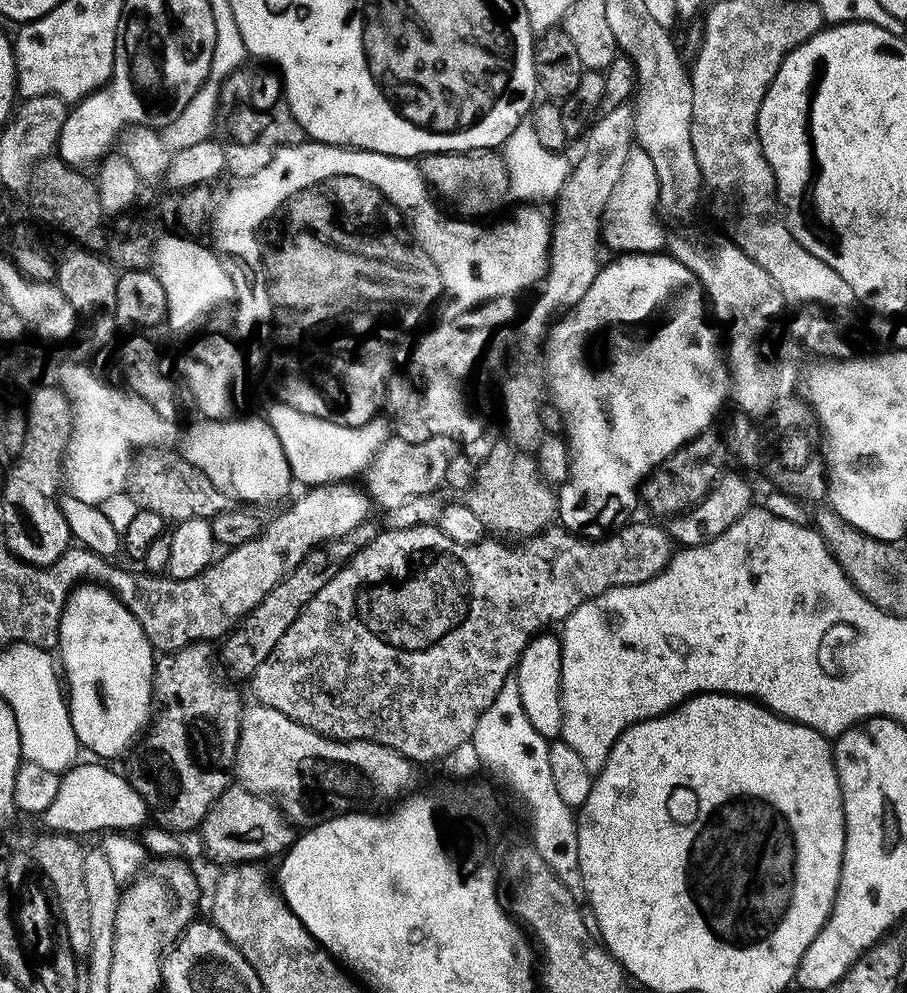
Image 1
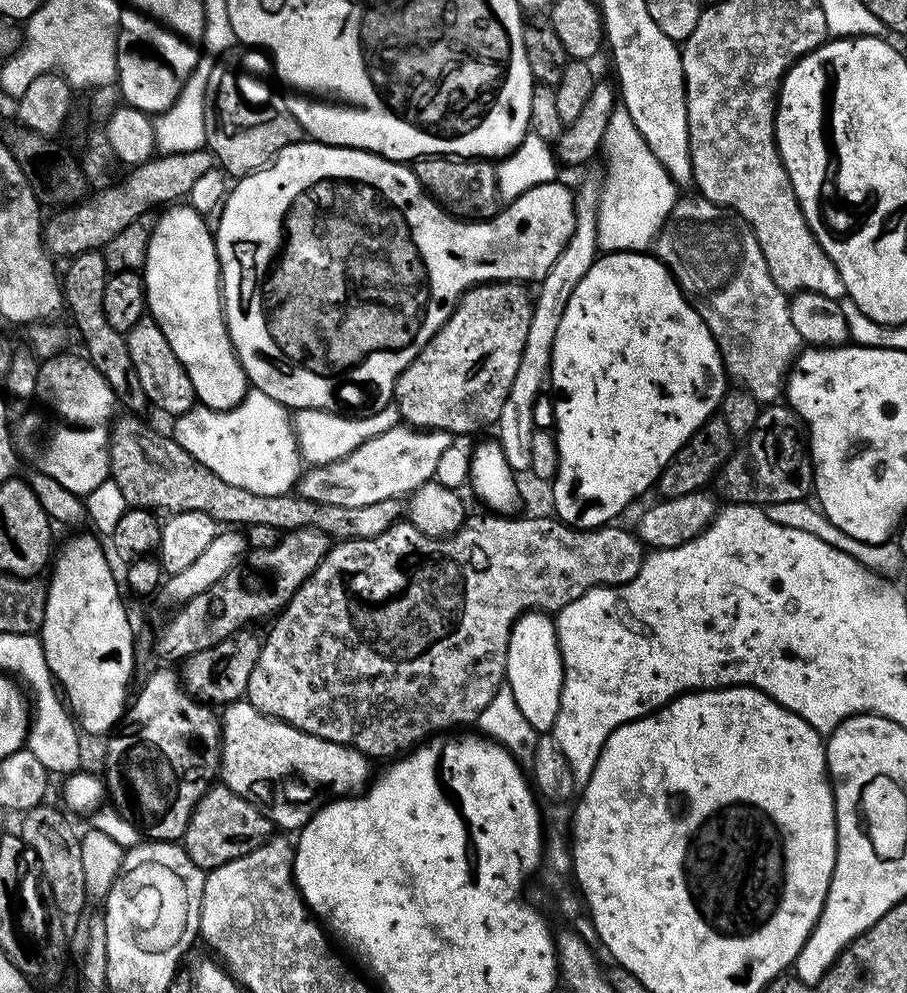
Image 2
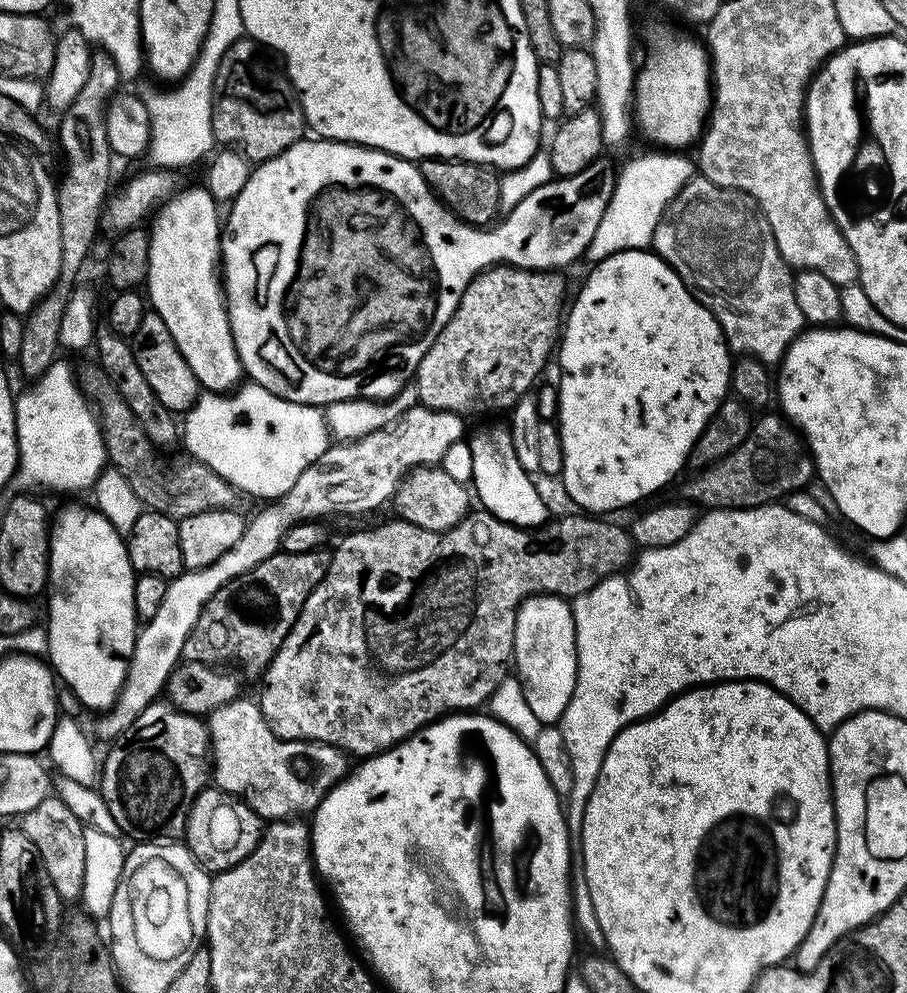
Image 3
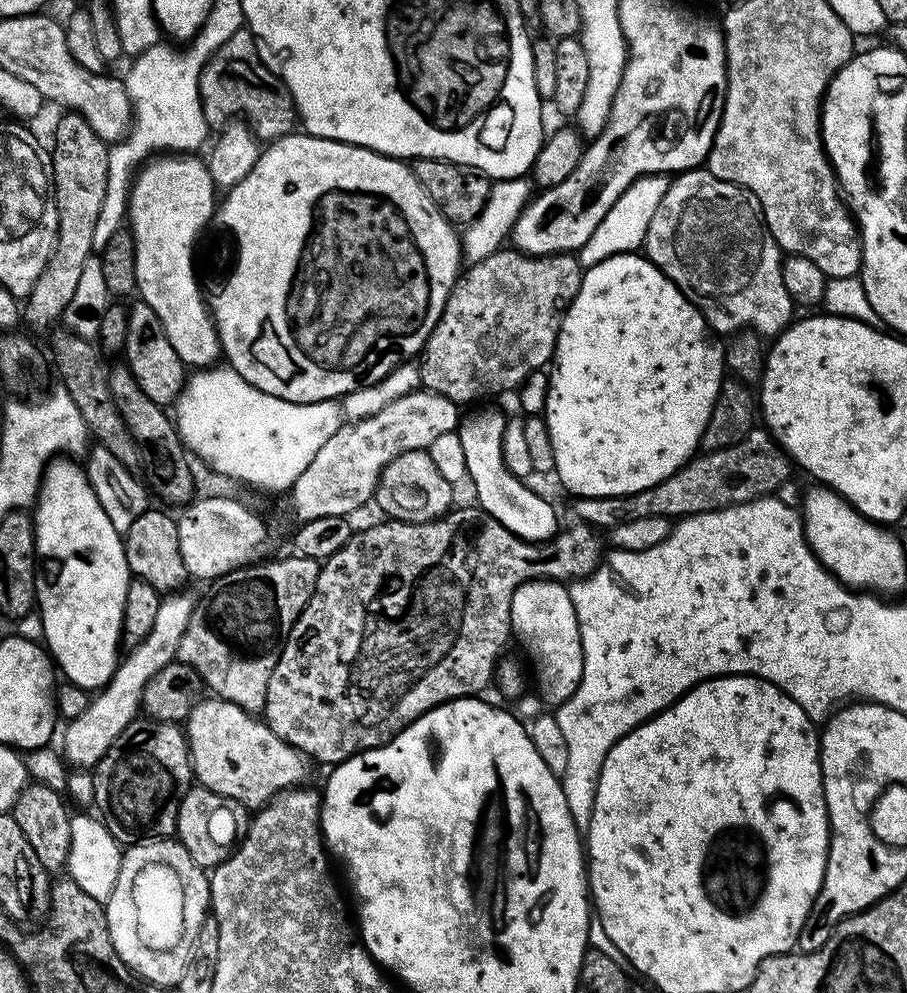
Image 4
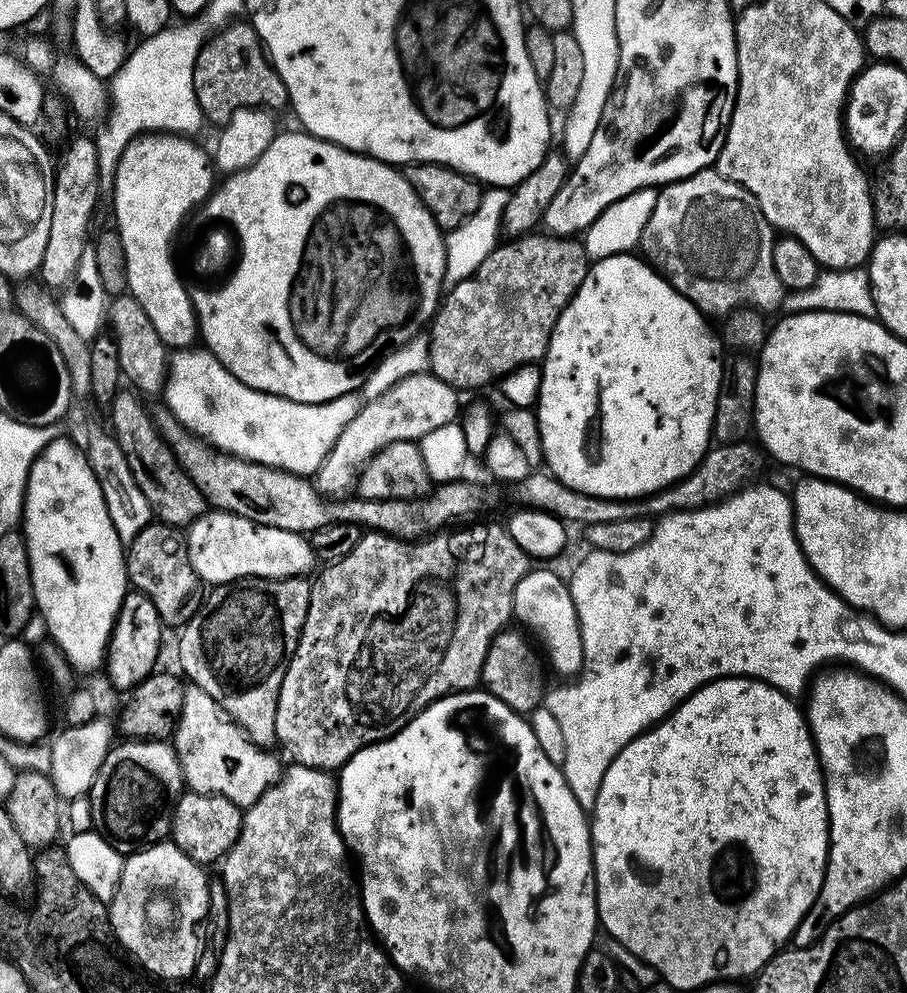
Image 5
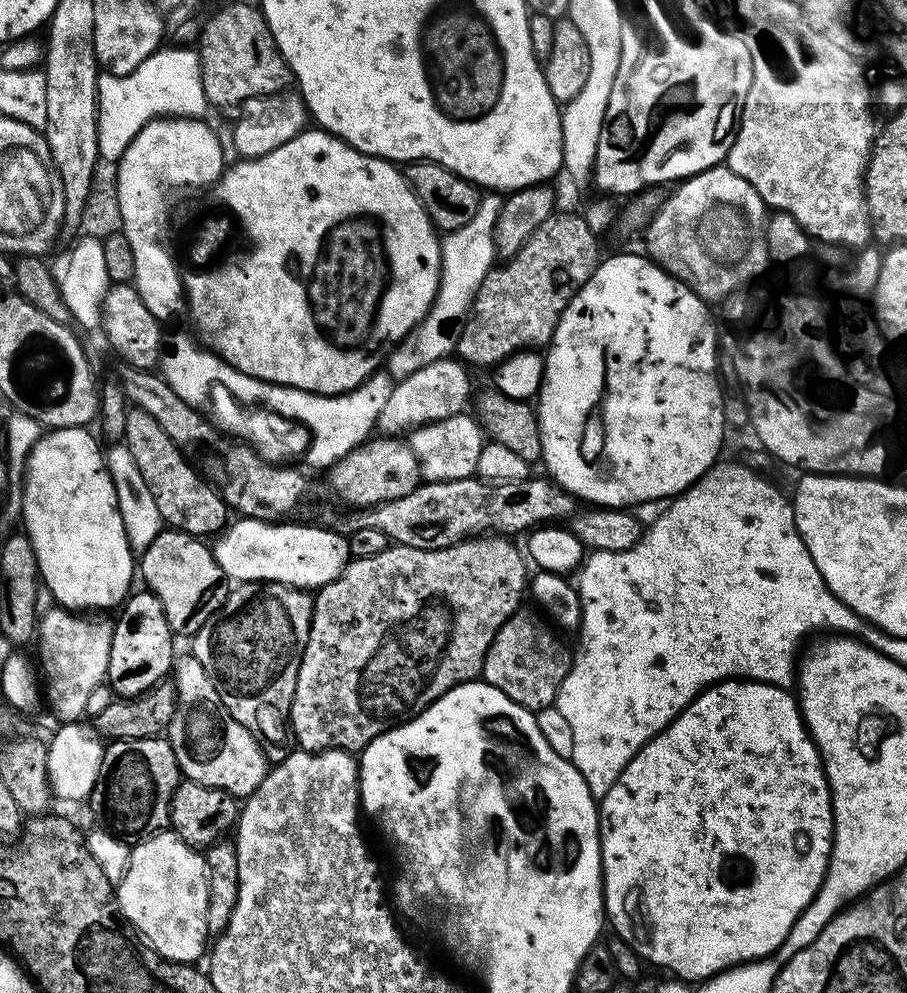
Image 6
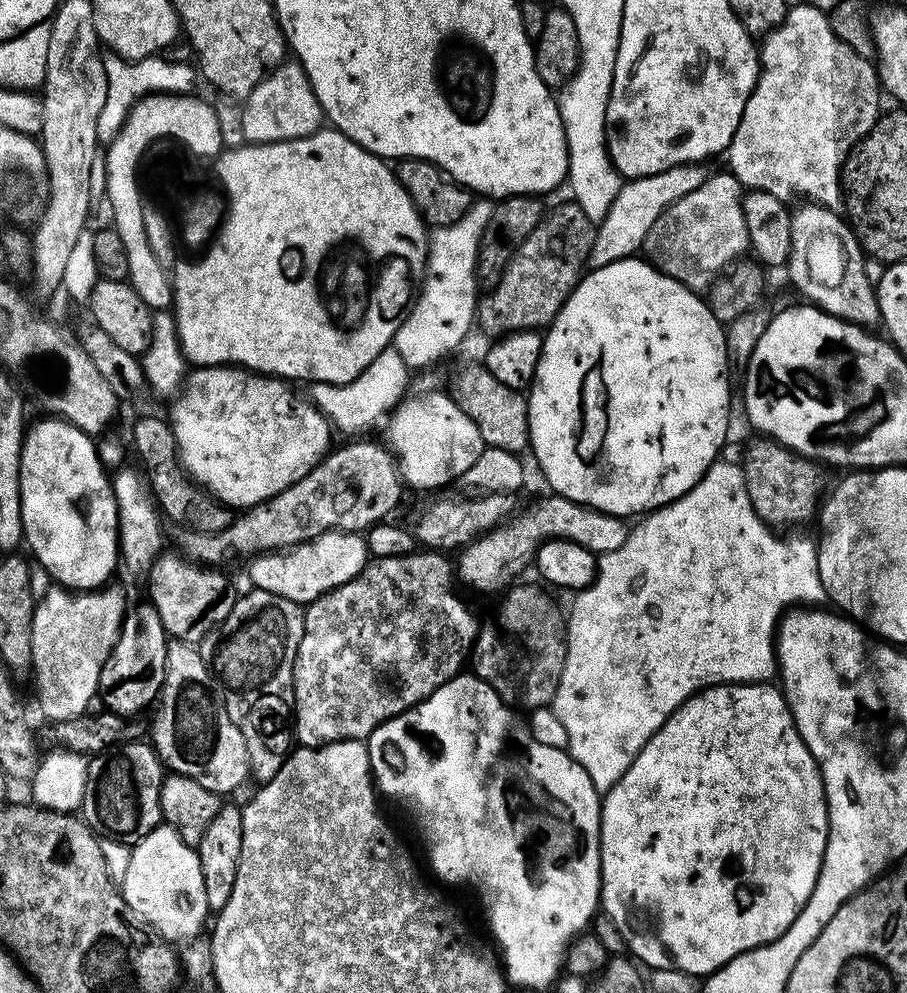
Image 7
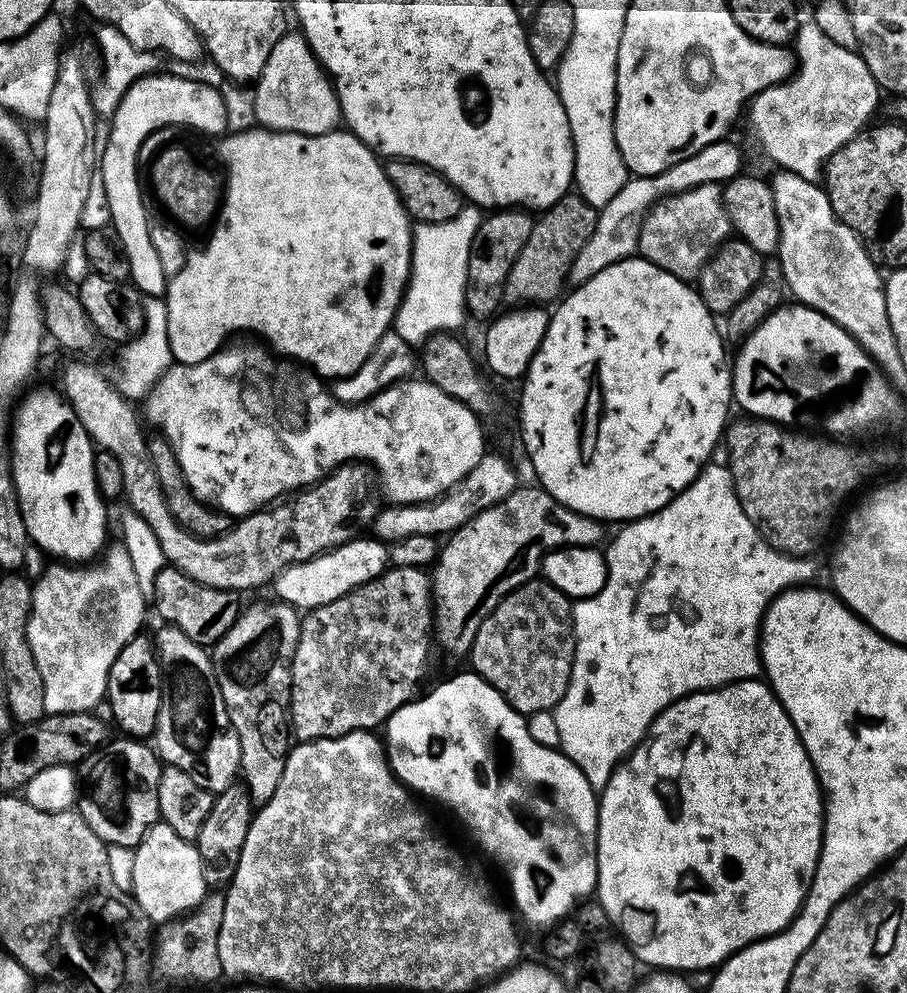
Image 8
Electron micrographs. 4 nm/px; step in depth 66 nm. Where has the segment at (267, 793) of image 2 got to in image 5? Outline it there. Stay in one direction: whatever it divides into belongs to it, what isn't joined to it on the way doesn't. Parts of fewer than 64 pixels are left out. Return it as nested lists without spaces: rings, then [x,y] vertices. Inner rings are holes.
[[[197,686],[184,690],[180,718],[176,721],[174,733],[176,756],[184,771],[185,785],[193,792],[213,792],[225,796],[247,810],[271,784],[282,775],[282,763],[275,751],[265,750],[255,744],[235,720],[229,720],[216,700],[211,700]]]

